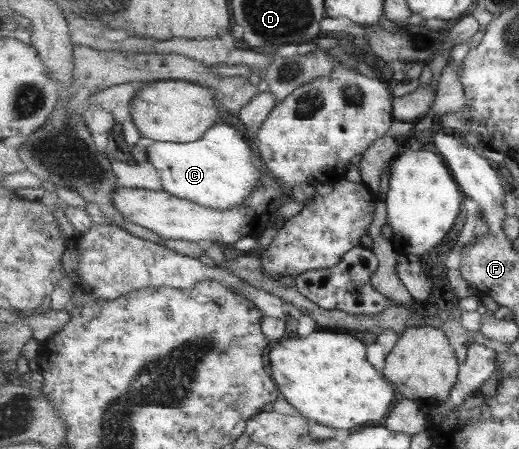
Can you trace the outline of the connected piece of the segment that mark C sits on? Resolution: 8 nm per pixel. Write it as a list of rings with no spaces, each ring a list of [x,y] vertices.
[[[226,123],[215,124],[198,142],[155,142],[147,150],[148,158],[162,175],[164,191],[178,198],[188,199],[196,204],[216,210],[230,210],[247,204],[249,196],[263,182],[264,168],[260,166],[255,148],[250,148],[246,136]]]

